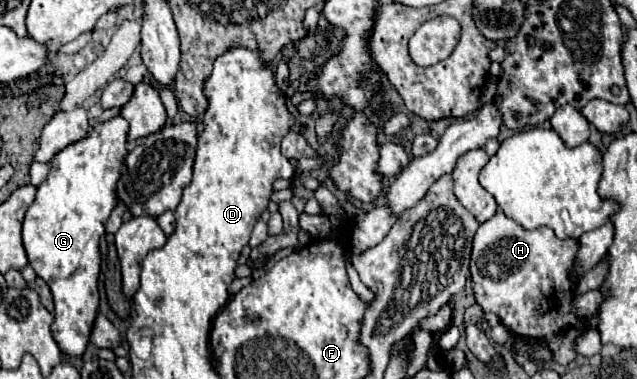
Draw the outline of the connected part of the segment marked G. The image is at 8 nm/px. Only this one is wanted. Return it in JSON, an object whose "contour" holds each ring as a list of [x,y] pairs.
{"contour":[[[113,116],[105,120],[103,124],[91,126],[89,134],[61,152],[53,156],[49,162],[51,172],[47,180],[37,188],[35,200],[29,206],[23,222],[23,244],[29,258],[29,264],[33,266],[35,274],[43,278],[55,300],[55,322],[51,326],[53,336],[63,352],[69,356],[81,356],[85,352],[85,346],[89,342],[89,332],[93,326],[93,320],[97,316],[99,308],[99,290],[97,290],[97,278],[99,278],[99,238],[105,234],[105,222],[111,214],[111,210],[117,206],[117,182],[121,174],[125,172],[125,156],[129,154],[129,122],[121,116]]]}

